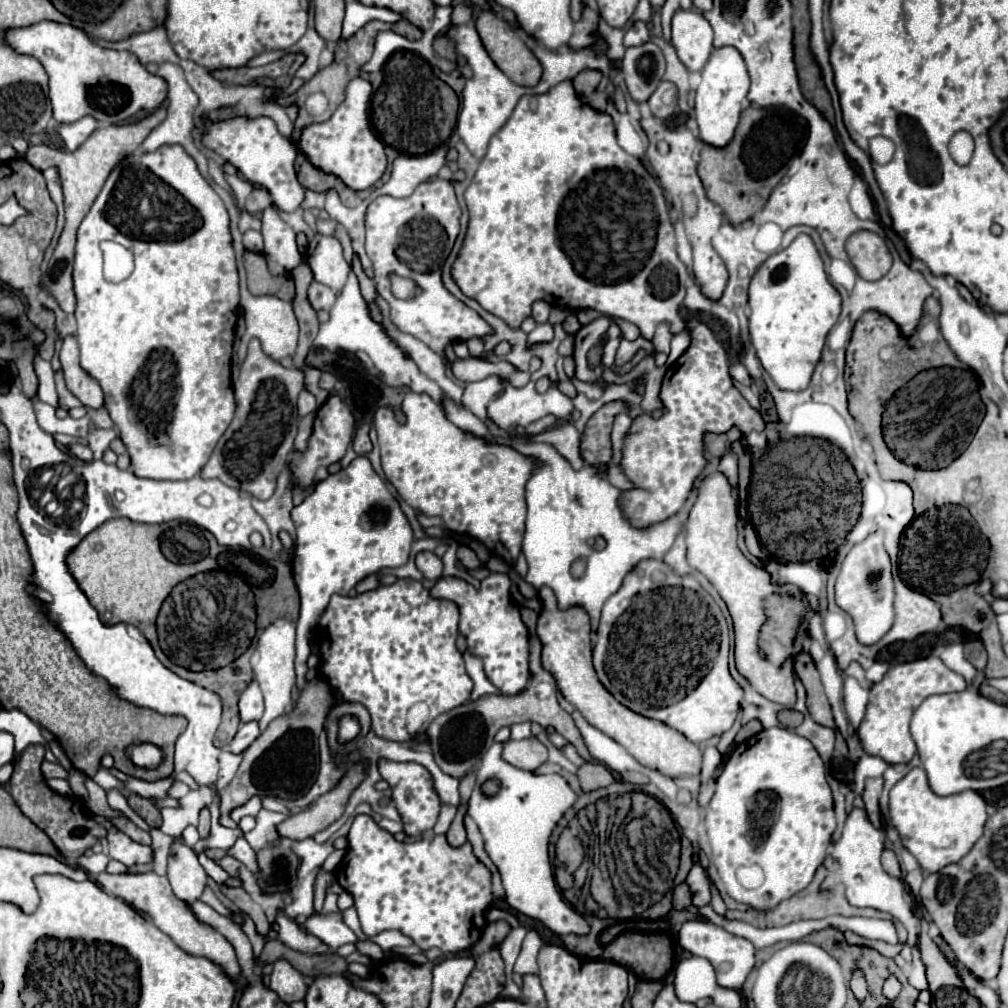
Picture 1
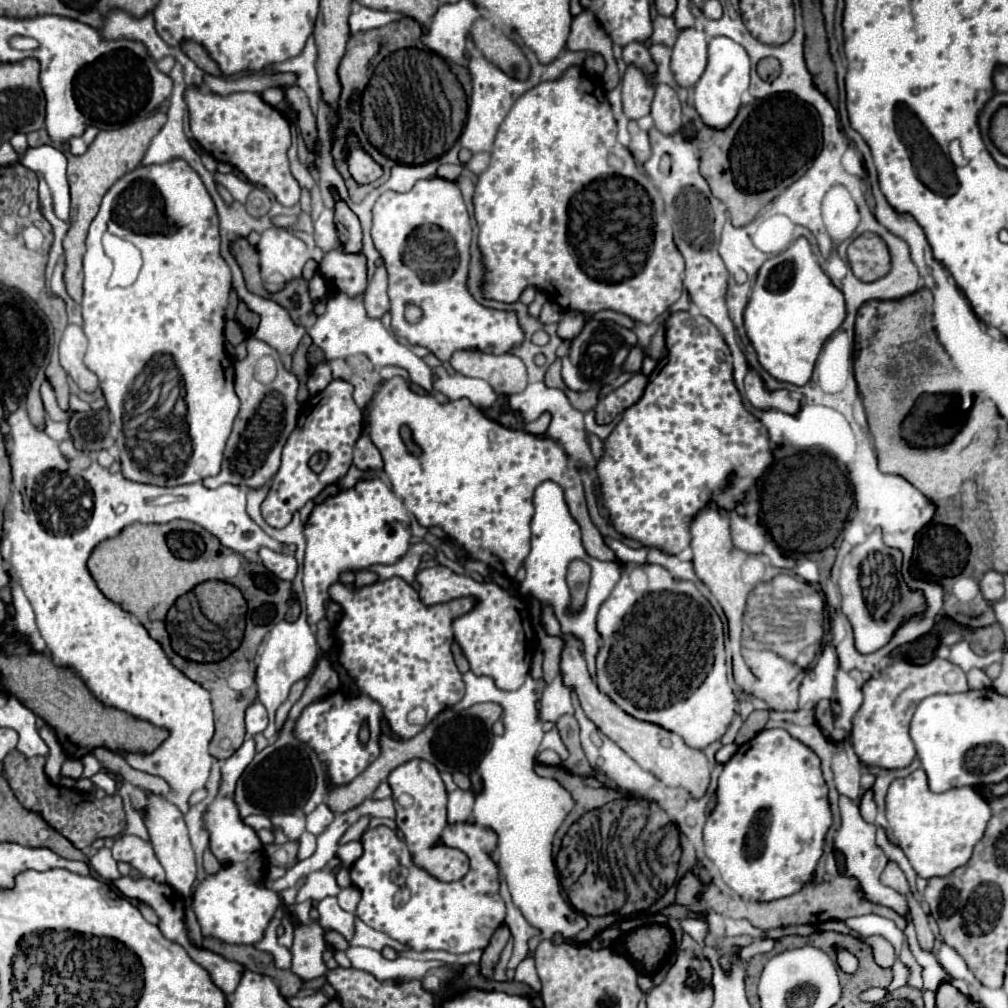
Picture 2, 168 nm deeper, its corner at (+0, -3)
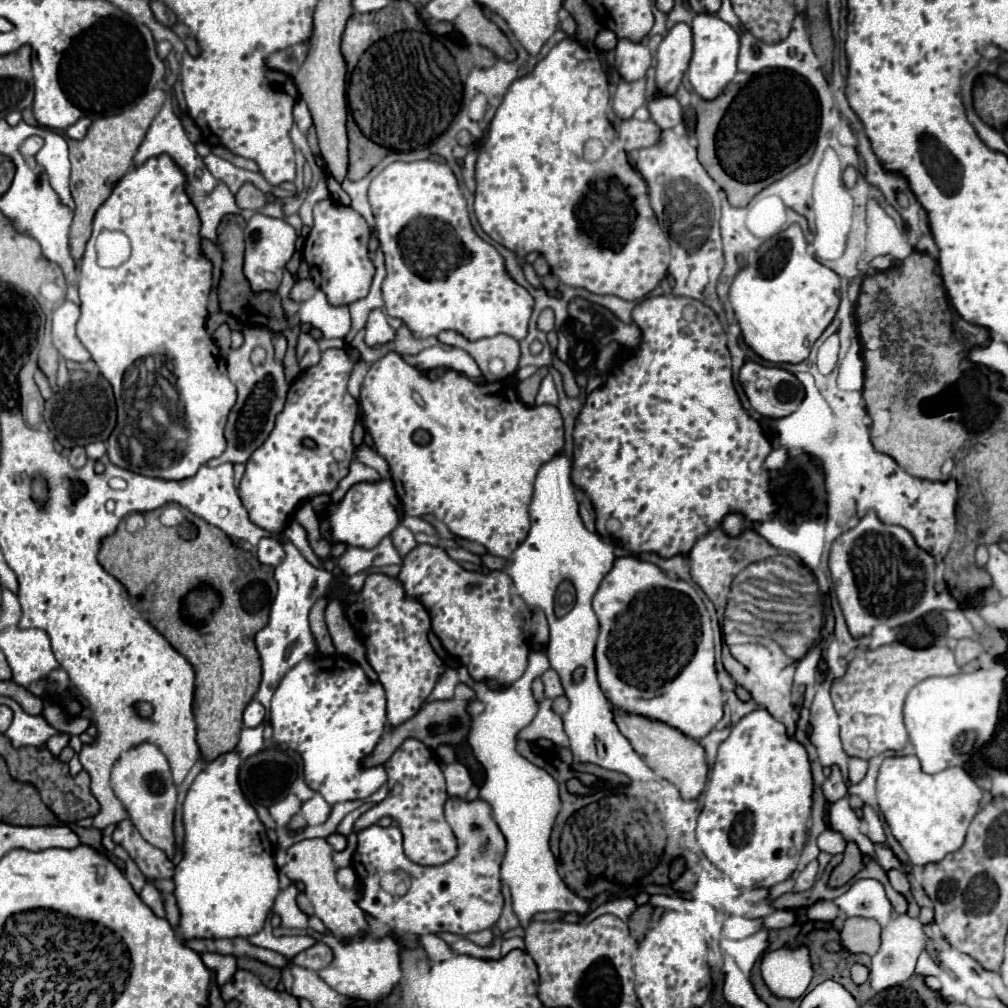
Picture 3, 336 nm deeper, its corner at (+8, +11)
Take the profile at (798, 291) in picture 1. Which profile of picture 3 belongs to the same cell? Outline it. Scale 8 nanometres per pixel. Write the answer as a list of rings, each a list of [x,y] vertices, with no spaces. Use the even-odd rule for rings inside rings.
[[[798,224],[768,238],[756,252],[756,262],[744,266],[730,286],[730,304],[740,324],[742,338],[768,362],[804,362],[812,344],[838,310],[840,278],[808,252],[806,238]]]

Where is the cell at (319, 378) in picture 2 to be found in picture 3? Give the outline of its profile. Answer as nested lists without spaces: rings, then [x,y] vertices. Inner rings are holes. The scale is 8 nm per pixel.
[[[300,334],[298,338],[298,364],[302,370],[312,368],[320,360],[320,348],[310,334]]]

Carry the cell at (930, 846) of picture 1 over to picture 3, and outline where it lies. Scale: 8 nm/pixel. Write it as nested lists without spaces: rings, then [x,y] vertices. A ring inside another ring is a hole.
[[[900,754],[900,756],[894,756],[894,758],[886,758],[878,766],[878,776],[876,776],[876,804],[878,804],[878,810],[874,810],[874,812],[880,816],[886,842],[887,834],[891,832],[890,834],[908,854],[910,864],[926,866],[930,862],[942,860],[950,852],[956,852],[964,844],[966,830],[968,830],[972,818],[976,816],[976,812],[980,808],[982,794],[984,792],[976,786],[976,782],[968,776],[968,772],[964,768],[954,766],[954,768],[946,768],[938,774],[926,774],[926,772],[922,772],[916,756]]]

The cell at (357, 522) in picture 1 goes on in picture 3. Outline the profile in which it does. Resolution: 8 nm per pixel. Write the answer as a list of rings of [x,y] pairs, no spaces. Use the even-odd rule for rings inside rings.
[[[390,478],[378,482],[354,484],[354,488],[350,488],[350,492],[346,492],[346,496],[338,504],[330,502],[324,508],[320,518],[322,538],[328,544],[342,542],[356,548],[374,548],[382,538],[390,536],[392,530],[398,526],[400,516],[396,512],[396,506],[398,506],[398,496]]]

